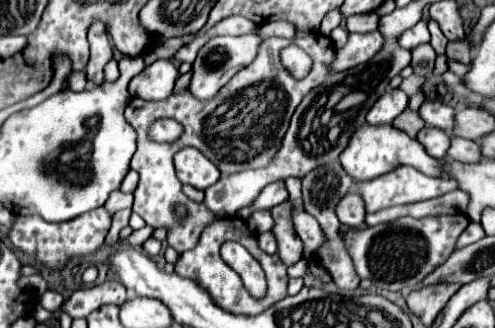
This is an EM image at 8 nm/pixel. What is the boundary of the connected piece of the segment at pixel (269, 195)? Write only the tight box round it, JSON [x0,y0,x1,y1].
[251,181,289,211]

